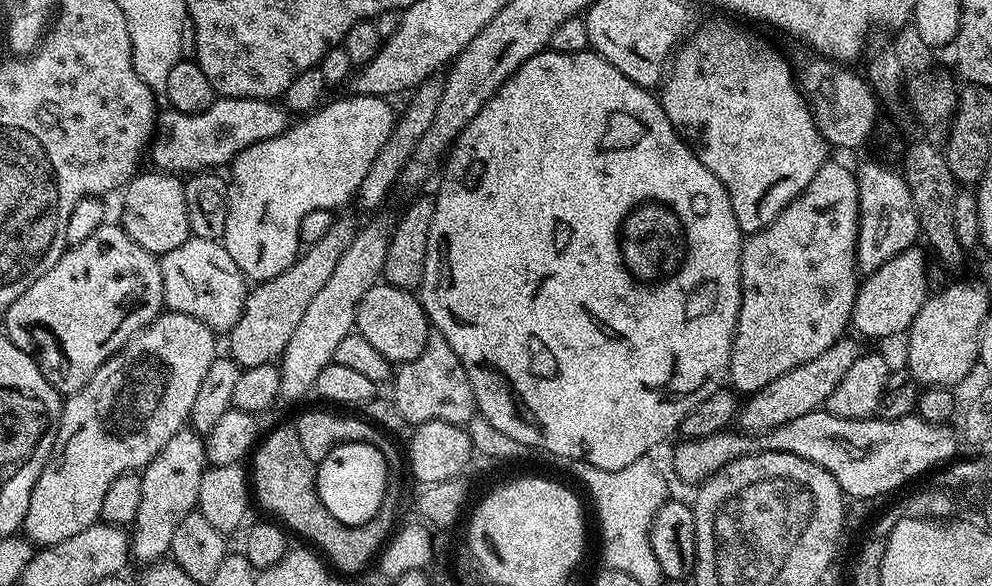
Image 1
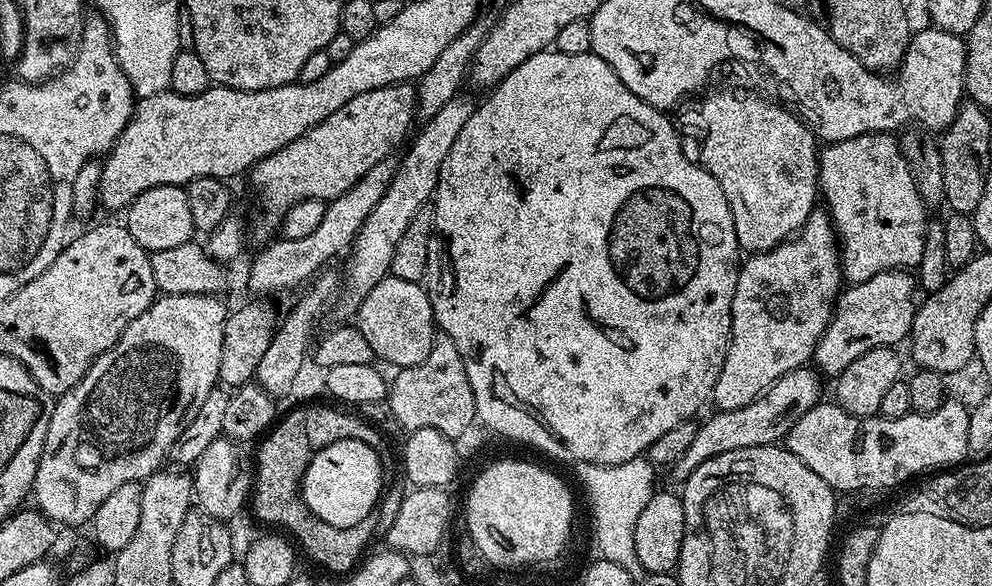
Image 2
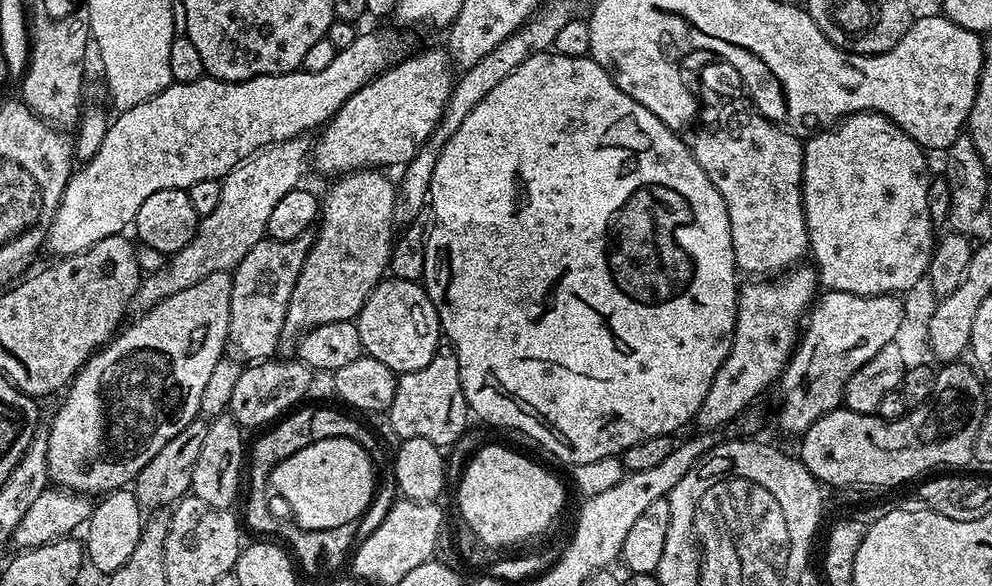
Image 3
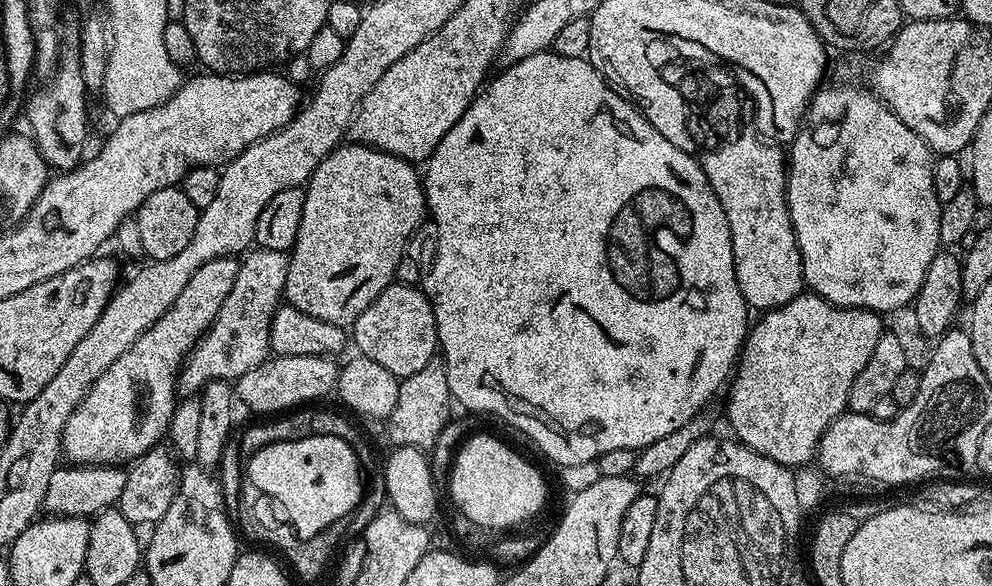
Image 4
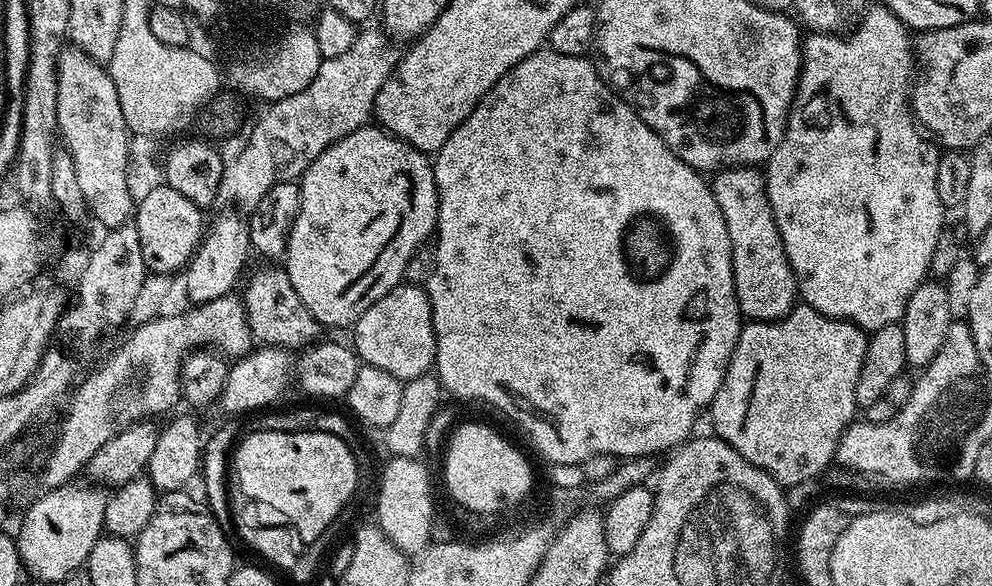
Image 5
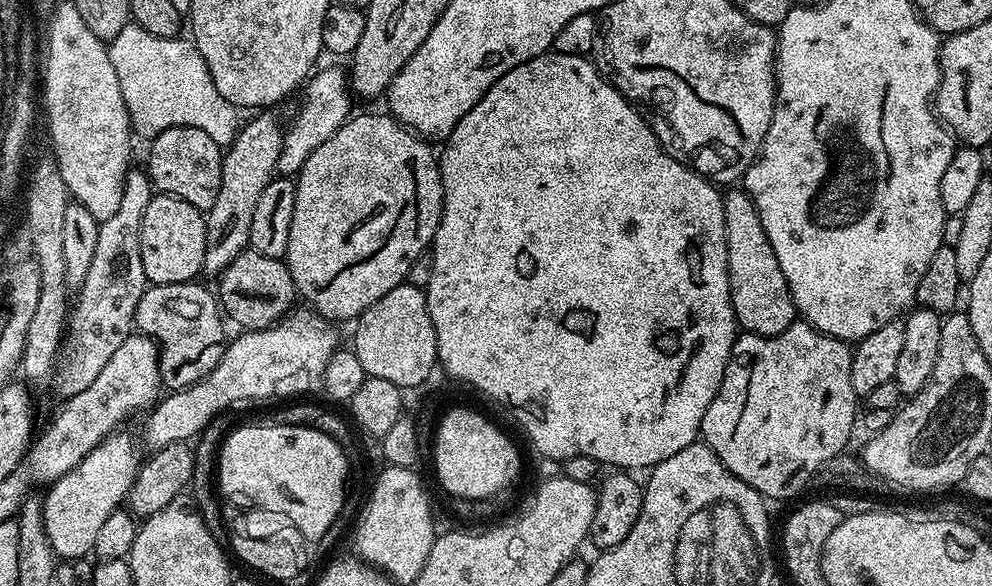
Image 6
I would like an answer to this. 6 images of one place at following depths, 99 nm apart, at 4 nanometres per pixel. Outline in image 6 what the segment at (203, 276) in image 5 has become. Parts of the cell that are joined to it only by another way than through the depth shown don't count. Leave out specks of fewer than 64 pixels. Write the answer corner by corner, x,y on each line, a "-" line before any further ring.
260,110
248,125
237,131
235,140
227,145
222,162
222,182
218,186
218,198
206,212
206,254
204,272
219,277
240,252
249,247
250,222
254,218
254,206
262,198
262,190
278,172
278,158
282,154
285,125
275,116
275,111

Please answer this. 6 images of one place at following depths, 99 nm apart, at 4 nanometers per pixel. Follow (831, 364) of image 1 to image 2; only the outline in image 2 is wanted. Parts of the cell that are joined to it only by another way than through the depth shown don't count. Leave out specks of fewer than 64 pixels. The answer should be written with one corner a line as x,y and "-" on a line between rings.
805,366
790,370
790,374
782,374
774,386
770,386
750,406
742,406
738,410
726,410
725,412
713,411
712,420
701,423
694,434
694,442
686,449
686,454
677,460
674,465
677,481
683,482
689,474
698,470
702,462
714,458
718,454
730,454
730,450
742,450
750,446
766,446
783,441
788,431
810,410
815,404
821,403
820,380
822,376
815,367

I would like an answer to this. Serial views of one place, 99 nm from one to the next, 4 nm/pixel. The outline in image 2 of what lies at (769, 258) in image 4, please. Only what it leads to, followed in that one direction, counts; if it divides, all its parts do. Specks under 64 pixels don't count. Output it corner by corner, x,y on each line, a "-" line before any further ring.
716,90
698,109
704,128
712,128
712,136
704,140
704,168
722,186
734,218
736,241
748,254
765,252
795,236
818,204
820,152
816,133
795,112
771,103
758,96
740,104
740,100
728,100

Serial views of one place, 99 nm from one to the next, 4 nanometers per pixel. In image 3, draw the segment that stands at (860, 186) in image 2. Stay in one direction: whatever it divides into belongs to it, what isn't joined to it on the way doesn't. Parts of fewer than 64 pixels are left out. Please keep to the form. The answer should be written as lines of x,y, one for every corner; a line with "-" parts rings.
856,112
853,116
846,116
839,124
825,127
817,131
804,144
804,165
802,166
802,202
804,203
804,217
808,227
808,247
810,260
816,270
819,283
830,292
845,292
859,296
891,296
905,294
916,283
923,281
928,275
928,263
932,257
934,247
934,225
930,218
930,205
926,203
928,193
928,160
925,149
921,148
910,134
906,134
892,120
886,119
877,112

